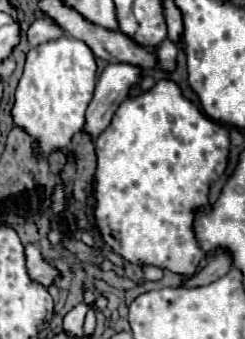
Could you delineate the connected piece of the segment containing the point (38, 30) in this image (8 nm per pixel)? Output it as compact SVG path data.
M40 17L40 19L36 19L36 21L30 25L30 29L28 29L26 35L28 35L28 43L30 43L30 47L36 47L36 45L40 45L40 43L58 39L60 35L64 35L64 31L58 29L50 19Z

